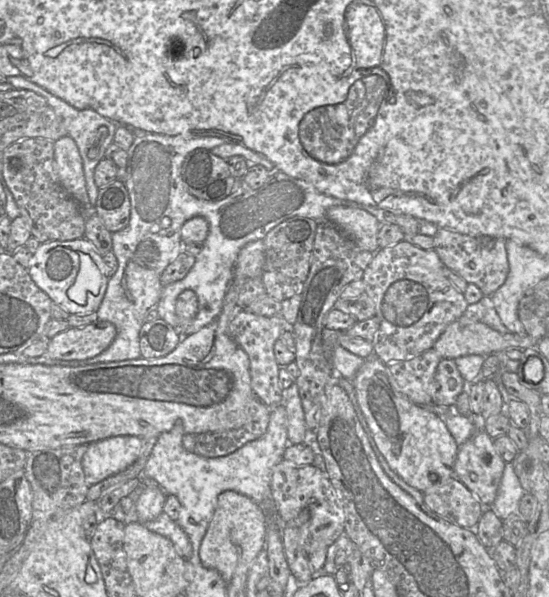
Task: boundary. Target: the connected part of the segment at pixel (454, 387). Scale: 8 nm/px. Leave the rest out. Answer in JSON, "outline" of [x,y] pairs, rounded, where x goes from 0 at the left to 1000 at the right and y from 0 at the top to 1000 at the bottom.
{"outline":[[[803,601],[785,642],[787,675],[807,680],[827,678],[845,653],[845,640],[827,601]]]}

